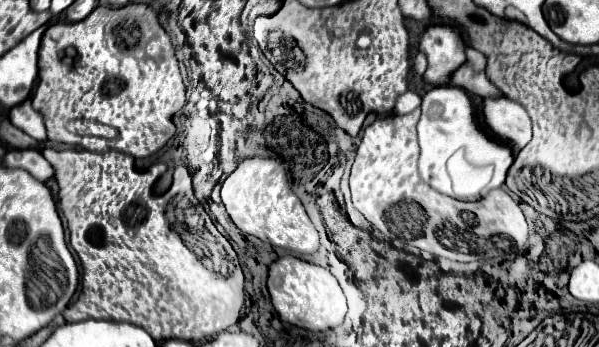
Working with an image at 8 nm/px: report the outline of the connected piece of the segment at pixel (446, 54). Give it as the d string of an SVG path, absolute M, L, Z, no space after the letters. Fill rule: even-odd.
M431 26L425 30L419 42L419 50L427 54L429 68L425 80L431 84L447 84L449 72L459 68L459 62L465 62L463 42L451 26Z

